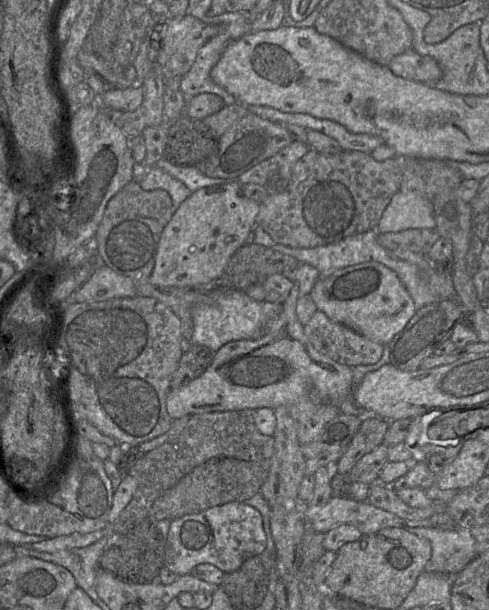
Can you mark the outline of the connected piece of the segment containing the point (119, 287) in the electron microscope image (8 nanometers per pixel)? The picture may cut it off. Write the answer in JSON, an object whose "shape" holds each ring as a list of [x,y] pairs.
{"shape":[[[102,266],[96,269],[86,282],[74,292],[74,301],[76,303],[105,301],[137,295],[131,278],[117,273],[107,266]]]}

